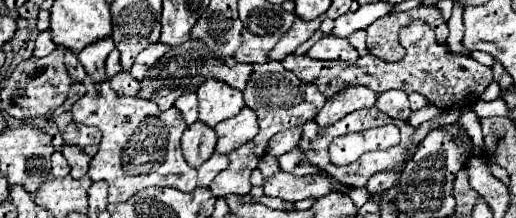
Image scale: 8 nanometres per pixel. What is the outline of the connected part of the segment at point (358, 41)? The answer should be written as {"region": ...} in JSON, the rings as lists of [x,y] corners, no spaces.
{"region":[[[358,30],[348,37],[350,44],[356,48],[360,56],[370,54],[366,47],[366,32],[365,30]]]}

